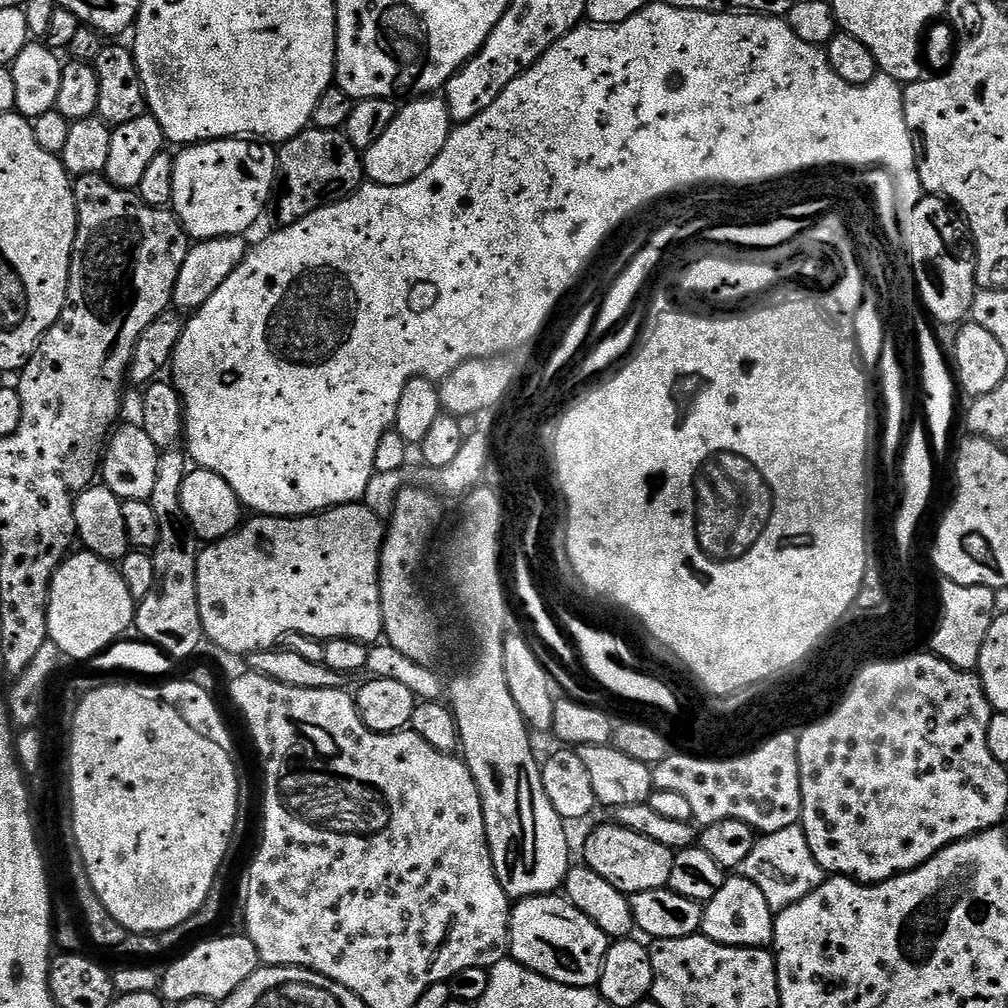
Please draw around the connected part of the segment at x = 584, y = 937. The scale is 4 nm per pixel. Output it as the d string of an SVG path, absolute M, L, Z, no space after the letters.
M563 895L525 896L511 905L508 918L508 951L511 959L559 984L575 988L596 988L608 953L610 938L582 910L578 910Z

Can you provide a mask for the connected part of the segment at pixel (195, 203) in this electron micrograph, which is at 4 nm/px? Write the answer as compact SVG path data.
M248 138L209 140L207 144L194 144L175 153L174 194L170 208L193 241L244 236L247 228L255 226L256 219L265 215L272 187L276 184L276 153L271 143L253 142Z

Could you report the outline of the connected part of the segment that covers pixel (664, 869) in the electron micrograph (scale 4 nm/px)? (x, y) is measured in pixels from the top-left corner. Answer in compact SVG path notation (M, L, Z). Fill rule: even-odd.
M615 822L594 829L584 840L583 863L586 867L594 870L594 874L602 874L610 886L625 894L668 888L675 857L676 852L662 846L662 842L650 842L650 838L642 838L642 834L634 834L634 830L626 830Z

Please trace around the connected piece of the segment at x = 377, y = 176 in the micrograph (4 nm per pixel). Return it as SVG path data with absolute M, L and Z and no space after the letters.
M439 95L412 98L405 104L408 105L397 111L386 134L382 134L382 138L363 153L364 175L371 183L402 186L418 178L418 174L422 174L422 170L426 170L430 162L442 154L442 146L446 146L446 138L452 133L454 125L448 113L448 103Z

